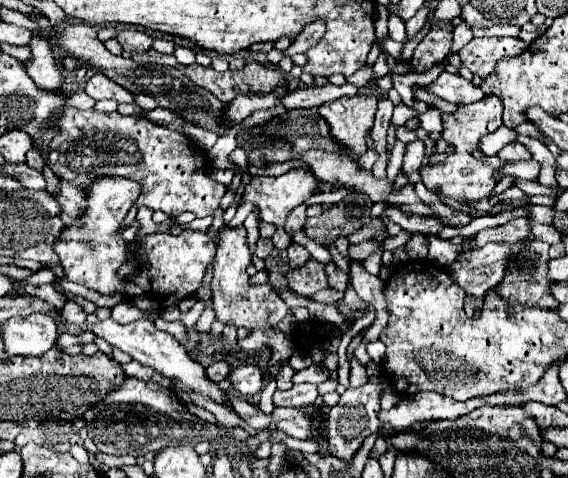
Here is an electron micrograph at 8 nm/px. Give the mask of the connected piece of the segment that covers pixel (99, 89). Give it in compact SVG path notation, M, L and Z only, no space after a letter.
M95 74L91 76L91 80L85 84L85 92L95 98L95 100L103 100L103 98L113 98L117 102L125 102L125 104L135 104L135 94L127 92L125 88L117 86L115 82L111 82L107 76L103 74Z

